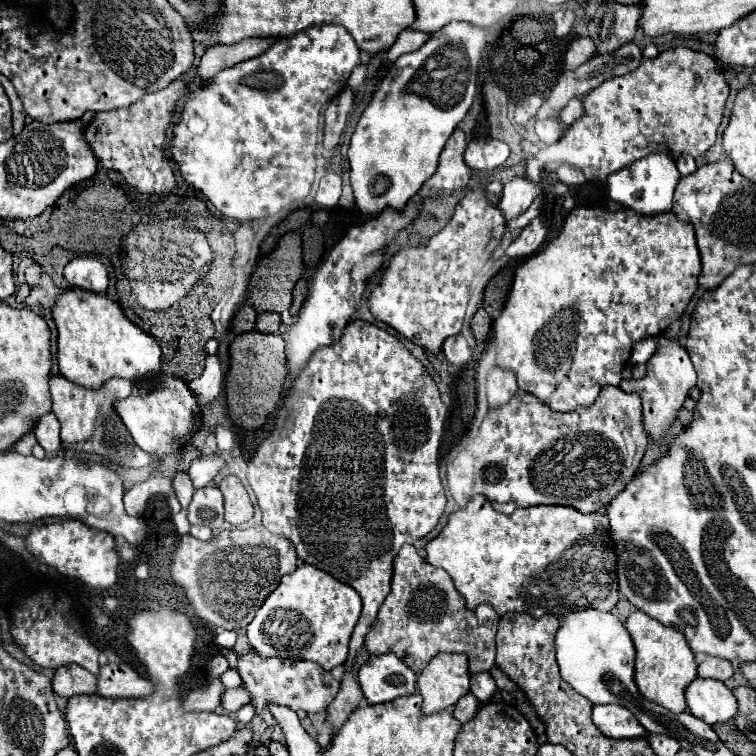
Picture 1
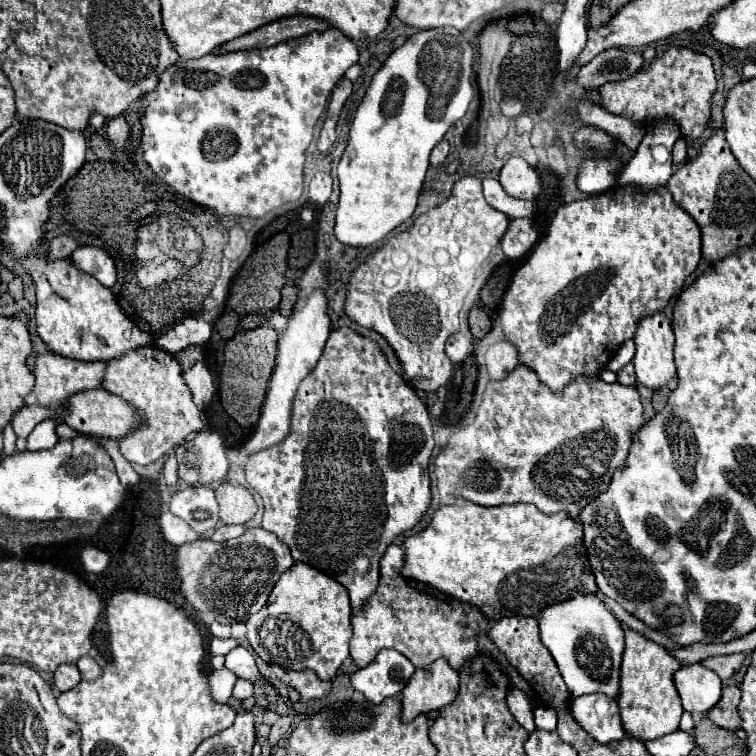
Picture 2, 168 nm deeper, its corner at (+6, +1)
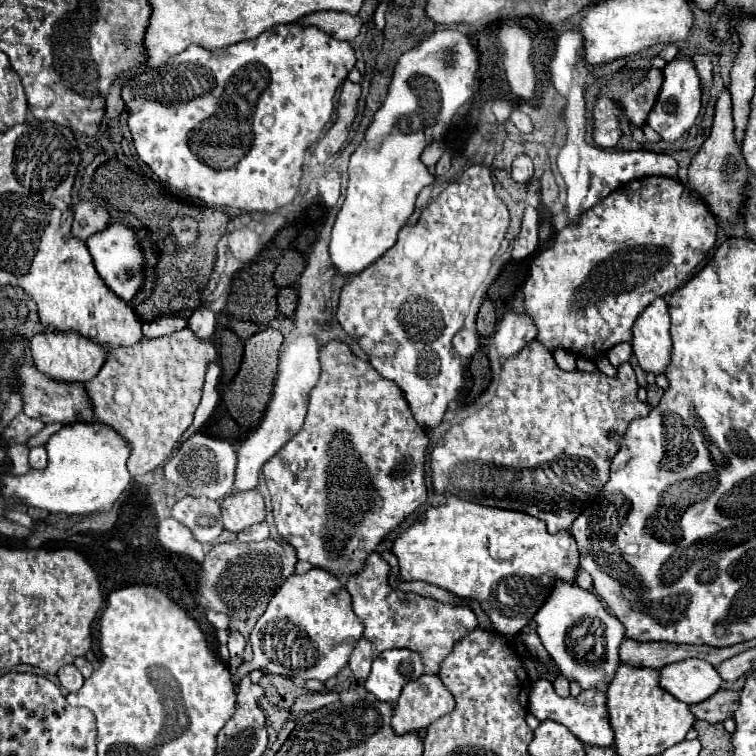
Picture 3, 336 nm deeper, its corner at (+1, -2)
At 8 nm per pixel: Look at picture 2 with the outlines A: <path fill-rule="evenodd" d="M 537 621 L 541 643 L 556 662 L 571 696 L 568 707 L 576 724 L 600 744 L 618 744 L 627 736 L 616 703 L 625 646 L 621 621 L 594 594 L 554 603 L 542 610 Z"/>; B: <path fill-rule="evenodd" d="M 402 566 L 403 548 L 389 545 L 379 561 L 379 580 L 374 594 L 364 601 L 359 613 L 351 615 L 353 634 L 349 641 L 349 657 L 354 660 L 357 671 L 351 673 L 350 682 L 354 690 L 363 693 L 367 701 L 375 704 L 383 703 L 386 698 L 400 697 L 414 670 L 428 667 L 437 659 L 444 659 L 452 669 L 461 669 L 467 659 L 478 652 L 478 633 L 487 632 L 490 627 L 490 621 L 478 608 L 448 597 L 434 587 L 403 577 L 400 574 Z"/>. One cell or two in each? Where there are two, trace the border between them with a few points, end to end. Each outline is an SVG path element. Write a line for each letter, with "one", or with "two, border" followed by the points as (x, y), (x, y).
A: two, border (571, 698), (591, 692), (599, 692), (615, 699)
B: two, border (357, 668), (369, 663), (384, 647), (394, 648), (401, 652), (415, 668)

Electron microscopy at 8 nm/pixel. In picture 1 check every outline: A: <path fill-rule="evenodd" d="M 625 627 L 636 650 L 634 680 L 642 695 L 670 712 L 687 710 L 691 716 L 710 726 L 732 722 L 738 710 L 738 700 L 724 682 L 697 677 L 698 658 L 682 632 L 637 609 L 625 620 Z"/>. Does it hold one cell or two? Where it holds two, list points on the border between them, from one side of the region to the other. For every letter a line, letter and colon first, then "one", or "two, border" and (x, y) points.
A: two, border (697, 677), (685, 690), (687, 709)

